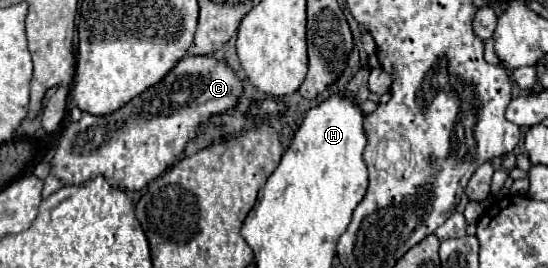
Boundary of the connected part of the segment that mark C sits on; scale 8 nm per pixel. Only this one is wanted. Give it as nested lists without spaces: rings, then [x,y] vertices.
[[[187,55],[157,85],[137,95],[121,109],[103,117],[83,113],[81,121],[71,121],[51,161],[51,175],[59,177],[65,185],[79,185],[87,179],[103,175],[111,187],[119,191],[141,191],[147,183],[161,177],[177,161],[189,141],[201,135],[203,123],[207,123],[213,115],[231,111],[237,105],[241,93],[243,83],[225,59],[217,59],[213,55]]]

